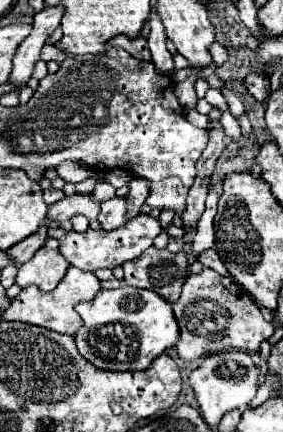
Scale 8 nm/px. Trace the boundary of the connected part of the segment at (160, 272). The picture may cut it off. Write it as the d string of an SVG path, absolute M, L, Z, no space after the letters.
M149 247L147 253L135 261L123 265L125 283L133 287L143 287L165 297L165 301L175 303L179 299L183 281L189 275L189 263L183 251L171 253L167 249Z

